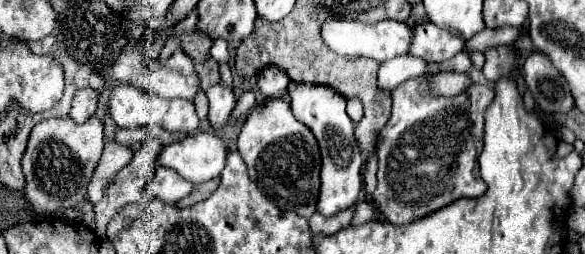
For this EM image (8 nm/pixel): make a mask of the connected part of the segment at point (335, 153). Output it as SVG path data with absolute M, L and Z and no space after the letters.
M295 81L289 83L289 97L291 97L293 115L313 131L321 149L323 167L321 167L321 195L319 195L317 211L323 217L333 217L339 211L349 209L357 201L359 191L363 189L361 167L365 159L353 135L355 123L349 119L345 111L347 99L335 93L335 89L327 85L303 85Z

